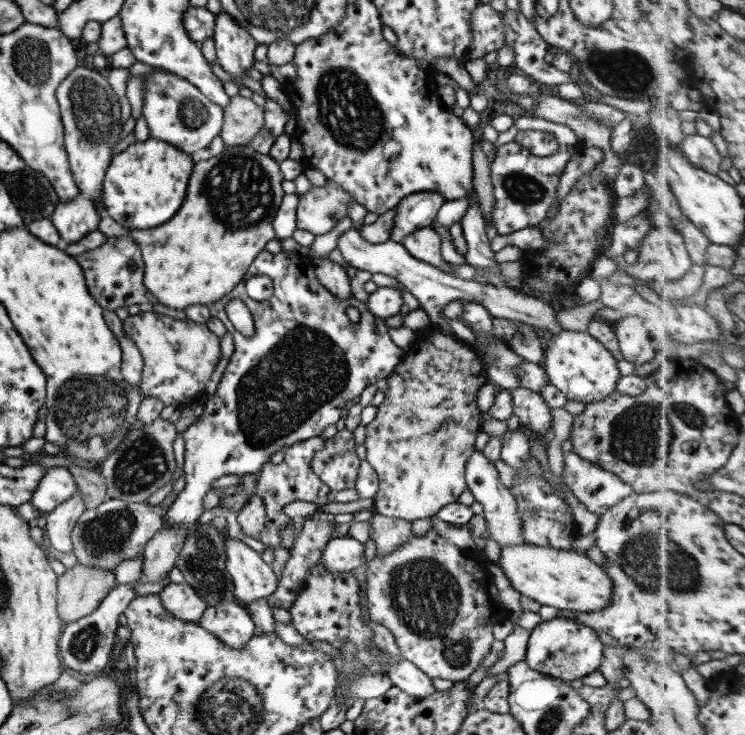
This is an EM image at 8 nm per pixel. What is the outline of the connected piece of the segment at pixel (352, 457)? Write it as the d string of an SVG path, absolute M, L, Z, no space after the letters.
M343 429L332 438L312 458L312 471L324 481L334 493L346 488L355 488L361 460L356 454L357 444L353 431Z

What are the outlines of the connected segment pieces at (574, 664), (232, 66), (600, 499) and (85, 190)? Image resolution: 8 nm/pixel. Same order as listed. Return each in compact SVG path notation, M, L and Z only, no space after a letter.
M555 617L546 622L541 621L531 630L525 661L531 670L568 684L598 670L602 659L604 645L593 628L578 621Z
M218 12L216 14L216 26L214 26L213 40L215 42L217 62L232 78L246 78L246 72L251 70L255 64L254 52L257 44L256 40L248 34L246 28L242 28L228 12Z
M573 450L564 453L563 481L586 508L604 514L609 508L633 493L630 484L600 466L578 456Z
M77 67L72 70L66 79L59 85L56 99L61 112L61 122L64 130L64 144L70 171L79 192L91 201L102 200L102 180L106 168L110 166L110 150L116 144L116 136L121 133L120 110L107 78L96 69Z

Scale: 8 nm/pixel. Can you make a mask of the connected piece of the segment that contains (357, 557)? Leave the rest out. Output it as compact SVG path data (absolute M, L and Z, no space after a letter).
M352 537L334 538L326 544L319 566L330 573L351 572L361 566L365 546Z

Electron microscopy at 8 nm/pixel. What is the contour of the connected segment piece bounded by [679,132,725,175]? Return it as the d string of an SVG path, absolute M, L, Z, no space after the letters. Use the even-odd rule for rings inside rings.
M695 132L688 133L686 140L679 147L700 168L707 169L708 172L716 173L717 175L723 170L722 164L725 158L712 137L706 138L706 136L700 136Z

